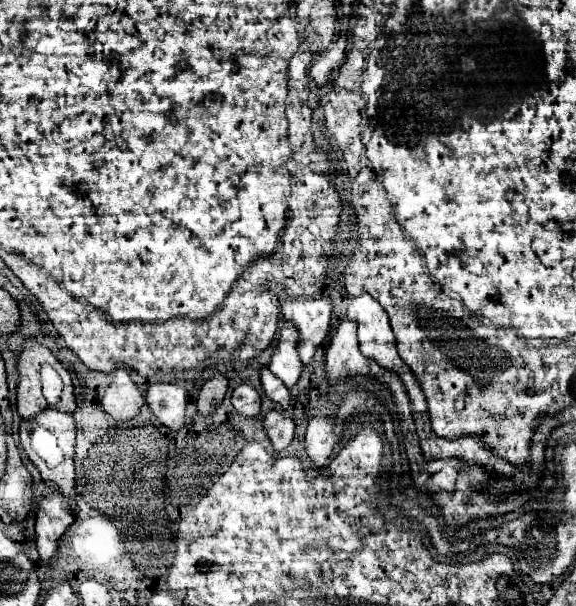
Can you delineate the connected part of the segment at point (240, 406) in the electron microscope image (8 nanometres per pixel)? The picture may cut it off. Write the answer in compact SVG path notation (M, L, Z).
M241 383L239 387L233 389L231 405L243 417L257 417L259 415L259 405L261 405L259 403L259 393L251 385Z

